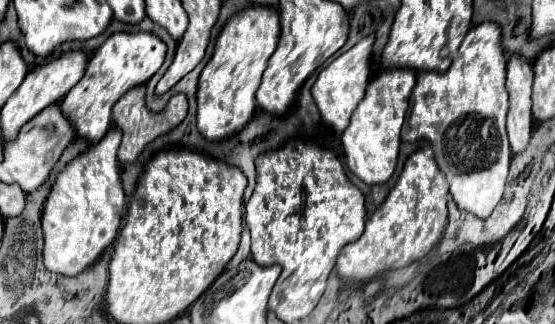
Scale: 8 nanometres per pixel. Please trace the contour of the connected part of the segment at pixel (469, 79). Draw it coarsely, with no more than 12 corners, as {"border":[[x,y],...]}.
{"border":[[501,30],[421,72],[405,142],[429,140],[455,204],[487,218],[513,156]]}

